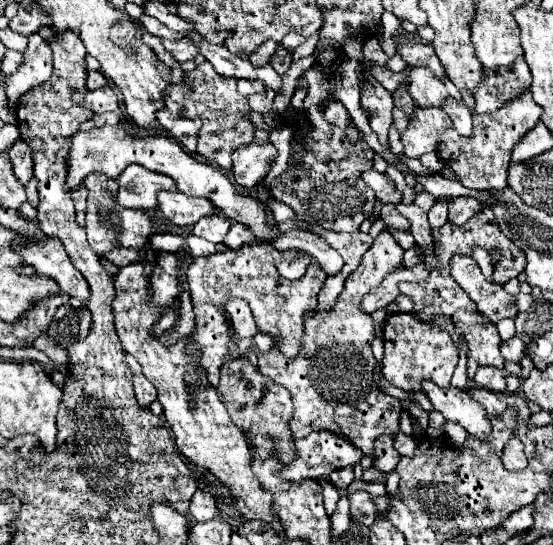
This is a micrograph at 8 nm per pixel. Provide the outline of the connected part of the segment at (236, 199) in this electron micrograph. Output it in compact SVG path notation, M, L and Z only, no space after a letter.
M105 126L105 128L95 128L89 132L77 132L71 138L71 142L73 142L73 146L71 146L71 154L67 160L67 168L69 168L67 184L71 190L75 190L91 172L101 172L109 178L117 178L129 164L139 164L147 170L171 176L177 184L177 190L183 194L203 196L203 198L211 200L211 204L217 208L219 214L223 214L225 218L229 218L233 222L245 224L255 234L257 240L275 242L281 236L279 230L267 226L267 214L265 214L265 206L261 202L257 202L251 196L241 194L229 182L225 172L221 172L219 168L215 168L211 164L197 162L169 136L155 134L155 136L147 136L147 138L135 138L135 136L129 136L121 126Z

